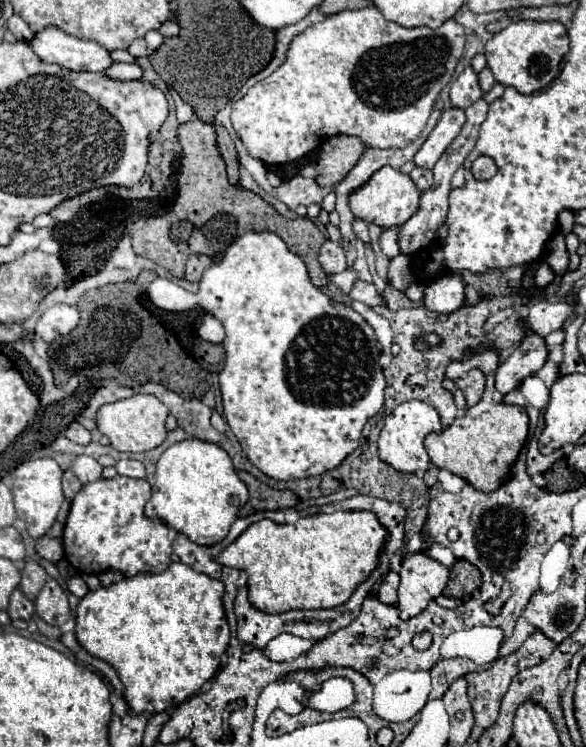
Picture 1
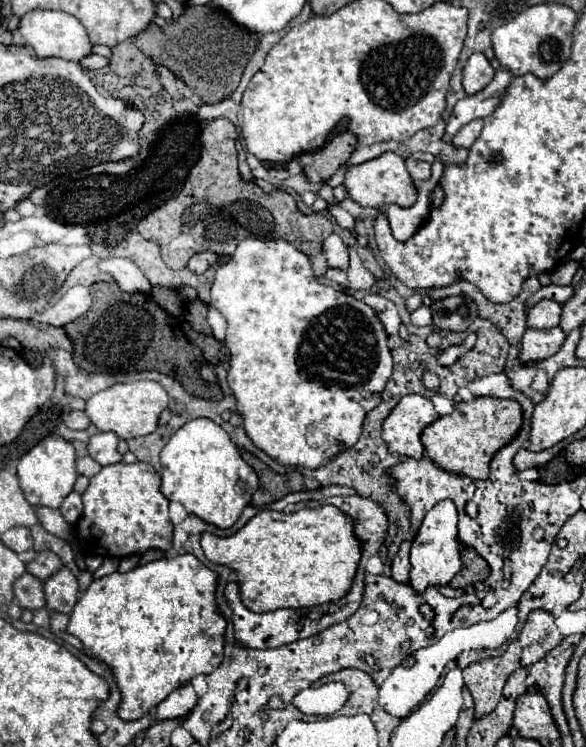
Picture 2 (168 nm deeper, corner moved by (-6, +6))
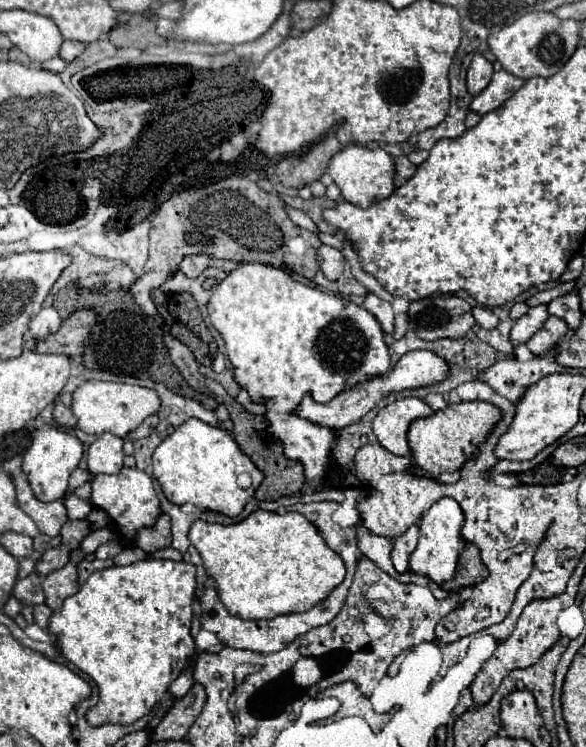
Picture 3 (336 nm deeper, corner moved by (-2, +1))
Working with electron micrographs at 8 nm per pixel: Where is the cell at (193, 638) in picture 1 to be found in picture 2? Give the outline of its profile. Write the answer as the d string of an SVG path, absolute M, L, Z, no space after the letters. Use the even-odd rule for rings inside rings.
M194 554L162 558L130 572L112 572L92 580L88 590L70 612L66 632L76 636L94 656L110 666L120 690L120 706L116 714L124 720L136 720L156 708L172 690L188 684L198 674L210 674L224 658L226 620L216 610L216 578Z

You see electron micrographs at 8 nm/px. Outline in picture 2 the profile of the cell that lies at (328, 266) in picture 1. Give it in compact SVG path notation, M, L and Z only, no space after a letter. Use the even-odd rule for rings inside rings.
M330 234L324 240L324 254L328 258L330 268L338 268L338 270L348 268L348 246L342 242L338 234Z

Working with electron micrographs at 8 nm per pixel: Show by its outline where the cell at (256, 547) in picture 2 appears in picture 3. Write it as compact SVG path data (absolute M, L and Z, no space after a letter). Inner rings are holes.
M258 509L234 525L194 521L188 539L198 549L208 575L216 579L220 601L232 615L242 619L274 619L286 613L308 611L310 607L324 601L344 581L346 575L342 557L324 543L318 527L304 519L300 513L278 515Z

